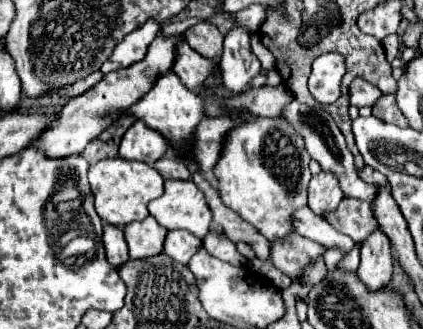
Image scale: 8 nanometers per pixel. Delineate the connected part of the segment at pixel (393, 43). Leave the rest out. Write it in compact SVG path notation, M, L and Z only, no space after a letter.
M395 33L396 37L388 35L383 41L382 45L385 50L386 59L391 63L400 53L400 41L398 35Z

